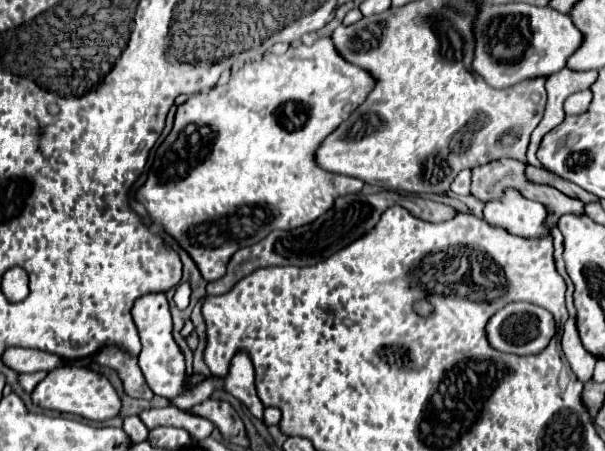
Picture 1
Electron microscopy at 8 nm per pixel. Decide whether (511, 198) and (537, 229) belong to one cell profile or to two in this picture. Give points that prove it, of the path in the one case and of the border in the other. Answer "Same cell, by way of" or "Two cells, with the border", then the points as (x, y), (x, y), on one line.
Same cell, by way of (527, 219)

